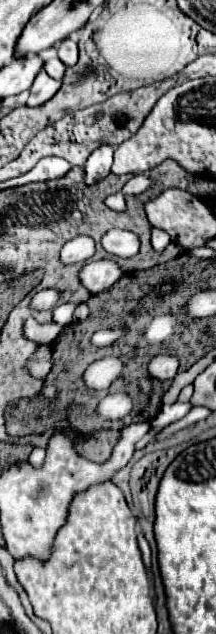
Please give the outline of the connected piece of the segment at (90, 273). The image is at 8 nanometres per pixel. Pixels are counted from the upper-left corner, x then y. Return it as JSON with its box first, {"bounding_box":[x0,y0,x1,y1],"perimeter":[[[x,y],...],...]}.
{"bounding_box":[80,259,122,294],"perimeter":[[[102,259],[102,261],[90,261],[82,267],[80,279],[82,285],[90,291],[91,294],[106,291],[122,279],[120,267],[112,259]]]}

